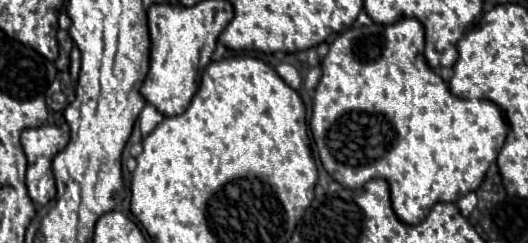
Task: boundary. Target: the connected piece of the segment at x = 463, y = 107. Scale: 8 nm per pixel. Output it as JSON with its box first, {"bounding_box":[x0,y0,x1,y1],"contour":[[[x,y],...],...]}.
{"bounding_box":[311,18,507,224],"contour":[[[403,18],[395,24],[389,26],[379,26],[379,24],[371,24],[371,26],[353,26],[347,28],[341,36],[335,38],[335,42],[329,46],[327,56],[321,60],[321,70],[323,76],[315,88],[315,96],[313,96],[313,114],[311,114],[311,134],[315,140],[315,146],[319,150],[321,156],[321,164],[327,170],[327,174],[339,182],[345,188],[361,188],[365,182],[373,180],[373,178],[383,178],[389,184],[391,190],[391,206],[397,214],[397,218],[405,224],[421,224],[425,220],[425,216],[429,214],[429,210],[437,204],[437,202],[457,202],[461,196],[475,192],[487,172],[487,168],[495,162],[497,158],[497,150],[501,150],[505,136],[507,136],[507,122],[501,114],[501,110],[497,110],[495,104],[491,104],[489,100],[459,100],[457,96],[453,96],[449,92],[449,86],[443,82],[443,78],[439,74],[435,74],[425,58],[423,58],[423,48],[425,48],[425,30],[423,26],[415,20],[415,18]]]}

